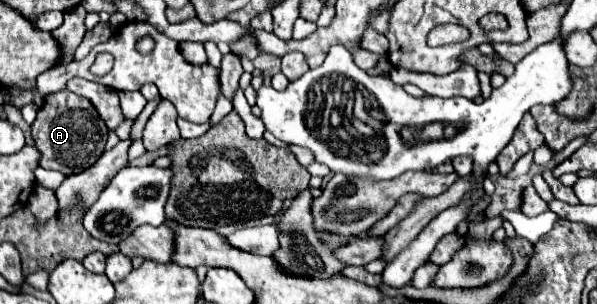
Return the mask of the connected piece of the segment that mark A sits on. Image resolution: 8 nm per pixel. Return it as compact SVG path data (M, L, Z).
M60 91L46 97L44 105L36 115L36 121L32 123L32 137L36 149L40 151L40 167L72 175L88 169L104 153L108 129L104 121L96 115L92 103L88 103L88 99L78 97L72 91Z

